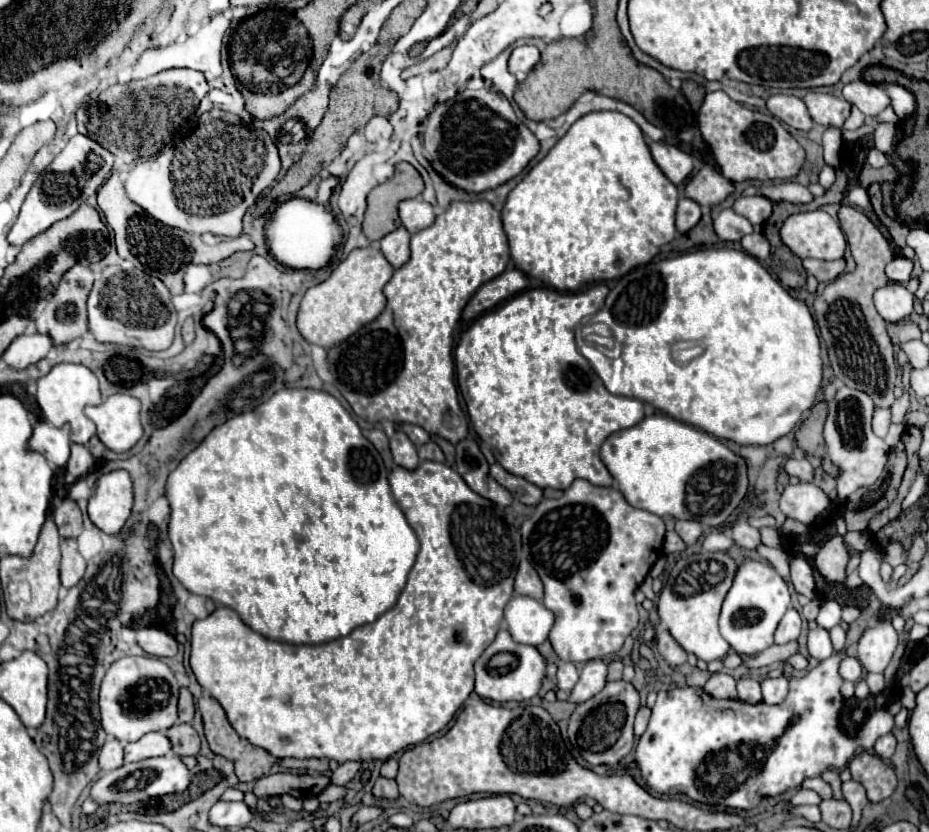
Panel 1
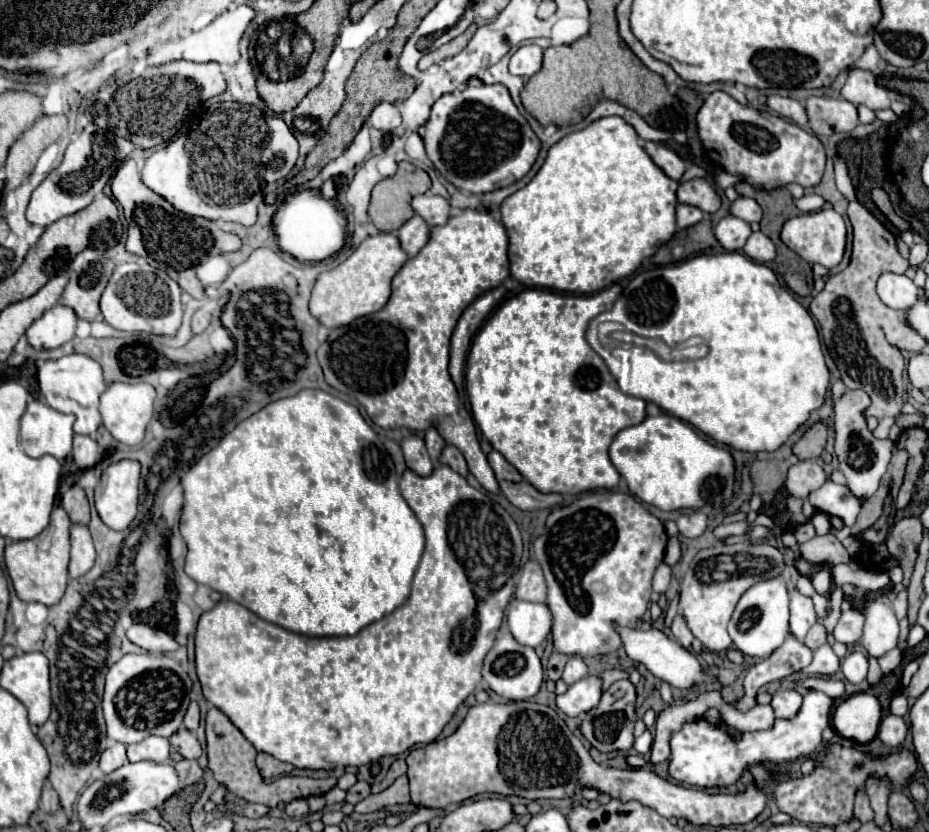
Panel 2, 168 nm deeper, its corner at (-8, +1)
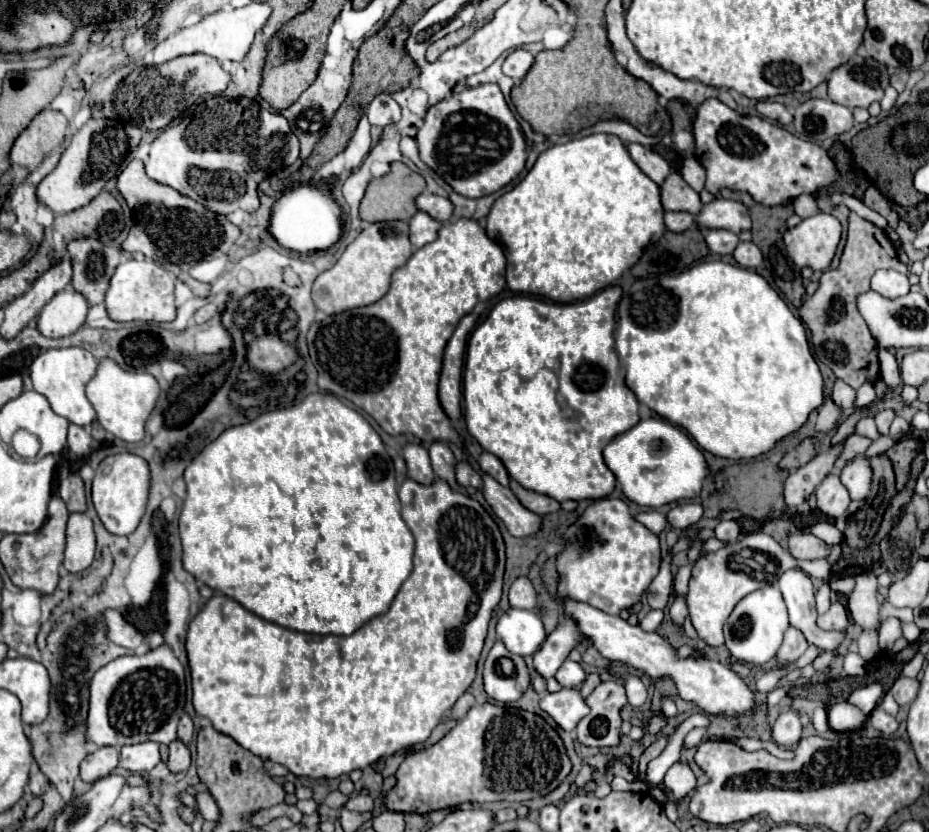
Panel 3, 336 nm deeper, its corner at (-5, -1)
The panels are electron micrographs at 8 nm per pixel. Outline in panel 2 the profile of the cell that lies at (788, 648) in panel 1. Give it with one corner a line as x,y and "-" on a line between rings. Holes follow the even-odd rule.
815,623
803,643
805,643
811,651
815,651
815,649
821,647
825,641
827,641
827,631
825,631
825,627
823,627
821,623

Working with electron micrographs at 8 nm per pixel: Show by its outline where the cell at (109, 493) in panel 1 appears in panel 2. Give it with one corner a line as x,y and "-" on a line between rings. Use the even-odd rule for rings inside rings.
139,461
111,463
95,487
95,509
103,523
115,531
131,525
139,509

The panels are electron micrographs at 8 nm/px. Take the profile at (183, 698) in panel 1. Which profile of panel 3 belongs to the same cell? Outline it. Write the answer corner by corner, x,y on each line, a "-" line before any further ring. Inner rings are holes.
184,713
184,715
182,715
182,719
180,719
180,723
178,723
178,739
180,739
180,741
184,741
184,743
188,743
188,741
192,739
192,735
194,735
192,719
190,719
190,715
188,715
188,713

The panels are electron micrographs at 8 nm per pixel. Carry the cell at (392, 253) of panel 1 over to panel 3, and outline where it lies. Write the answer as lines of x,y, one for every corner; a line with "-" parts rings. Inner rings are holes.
418,211
412,219
410,219
410,241
416,249
424,247
426,243
432,243
436,239
436,233
440,229
440,223
434,221
428,213

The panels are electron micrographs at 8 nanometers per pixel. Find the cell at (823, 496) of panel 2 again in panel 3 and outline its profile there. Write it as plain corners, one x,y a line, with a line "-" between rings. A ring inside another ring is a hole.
828,475
816,489
816,499
818,499
818,509
828,515
828,517
848,517
848,489
844,489
842,481
838,475

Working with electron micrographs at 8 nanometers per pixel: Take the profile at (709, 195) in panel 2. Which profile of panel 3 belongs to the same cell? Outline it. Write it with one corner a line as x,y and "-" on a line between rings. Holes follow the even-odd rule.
670,173
662,183
662,205
666,211
688,211
692,215
704,209
700,195
680,177
680,173

